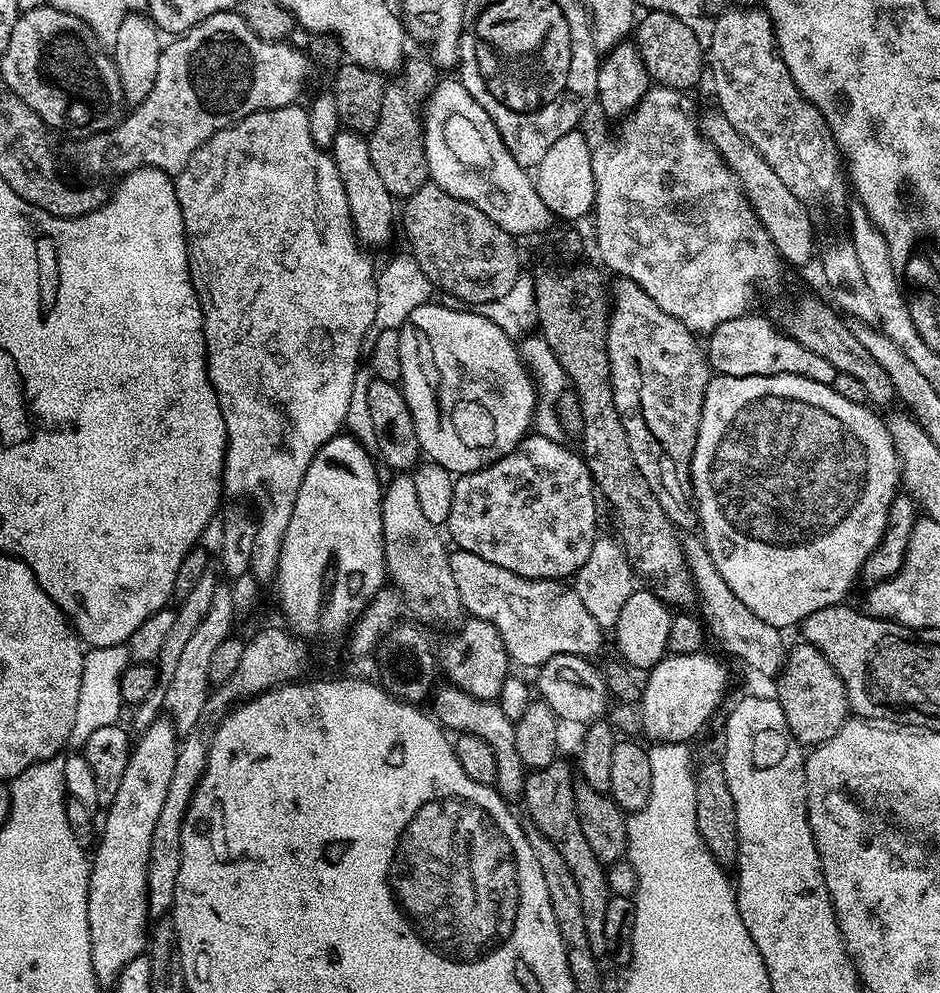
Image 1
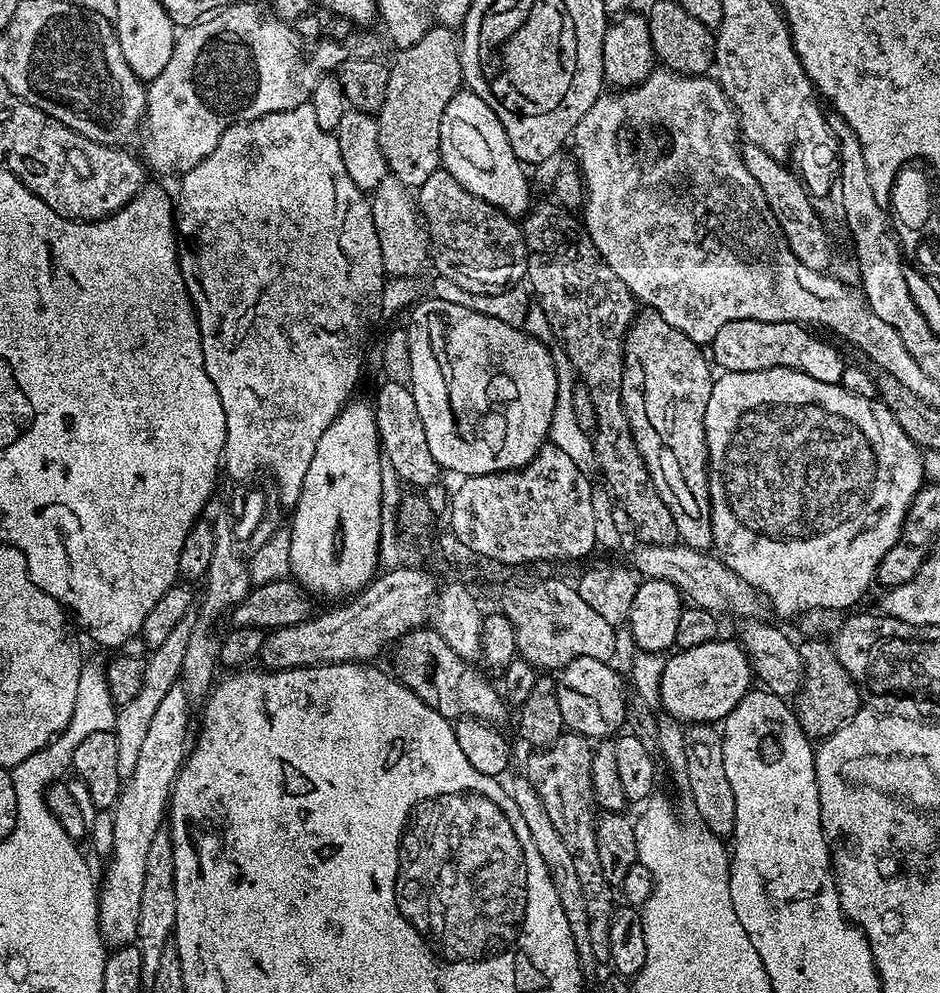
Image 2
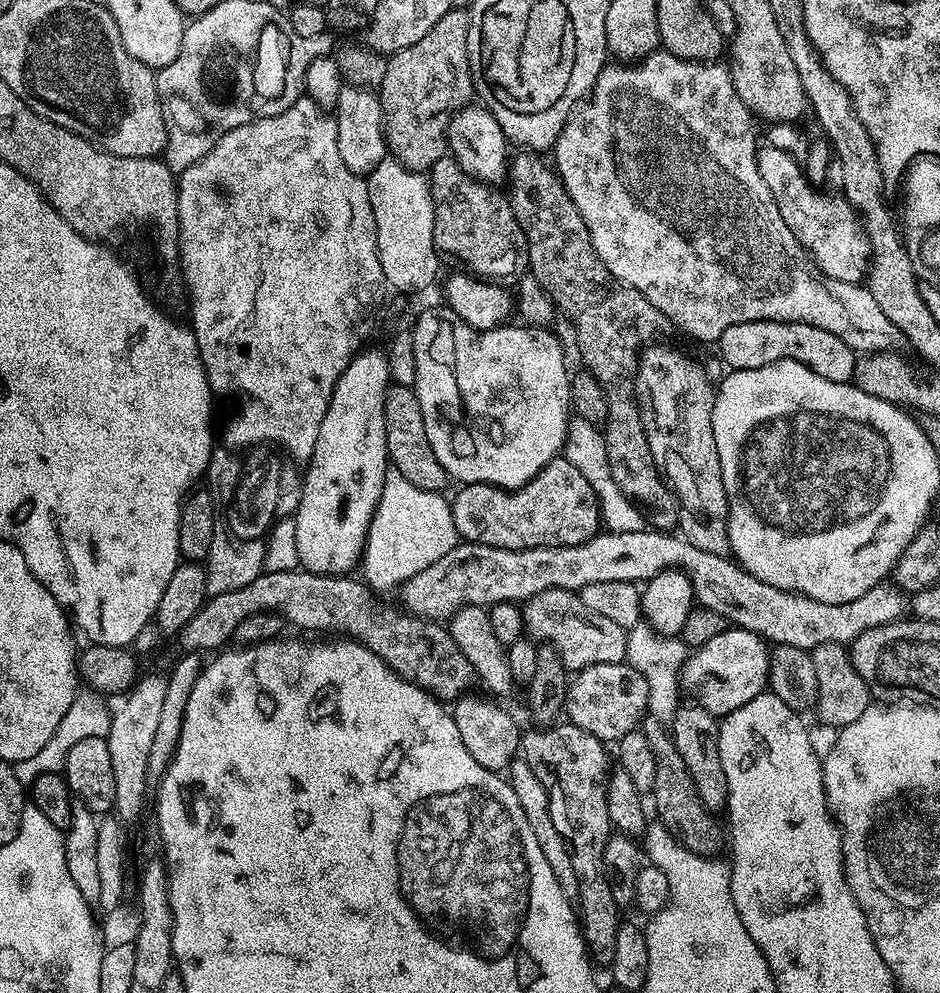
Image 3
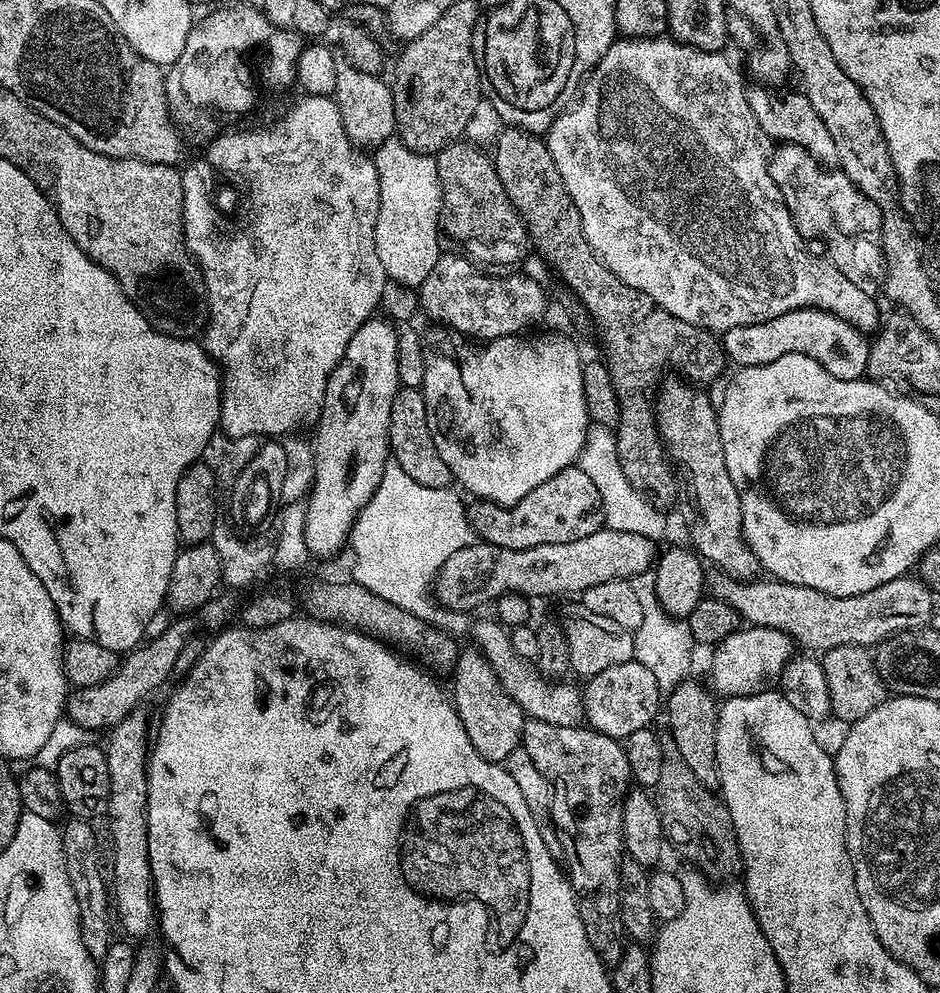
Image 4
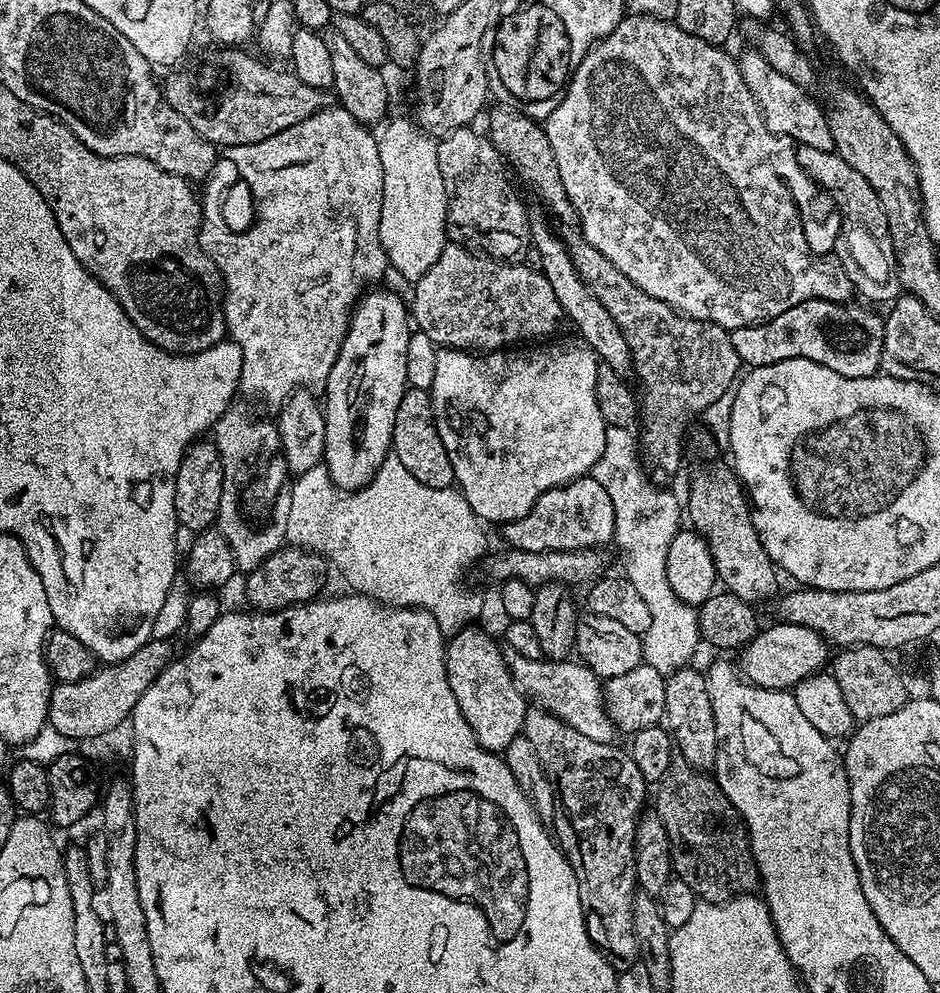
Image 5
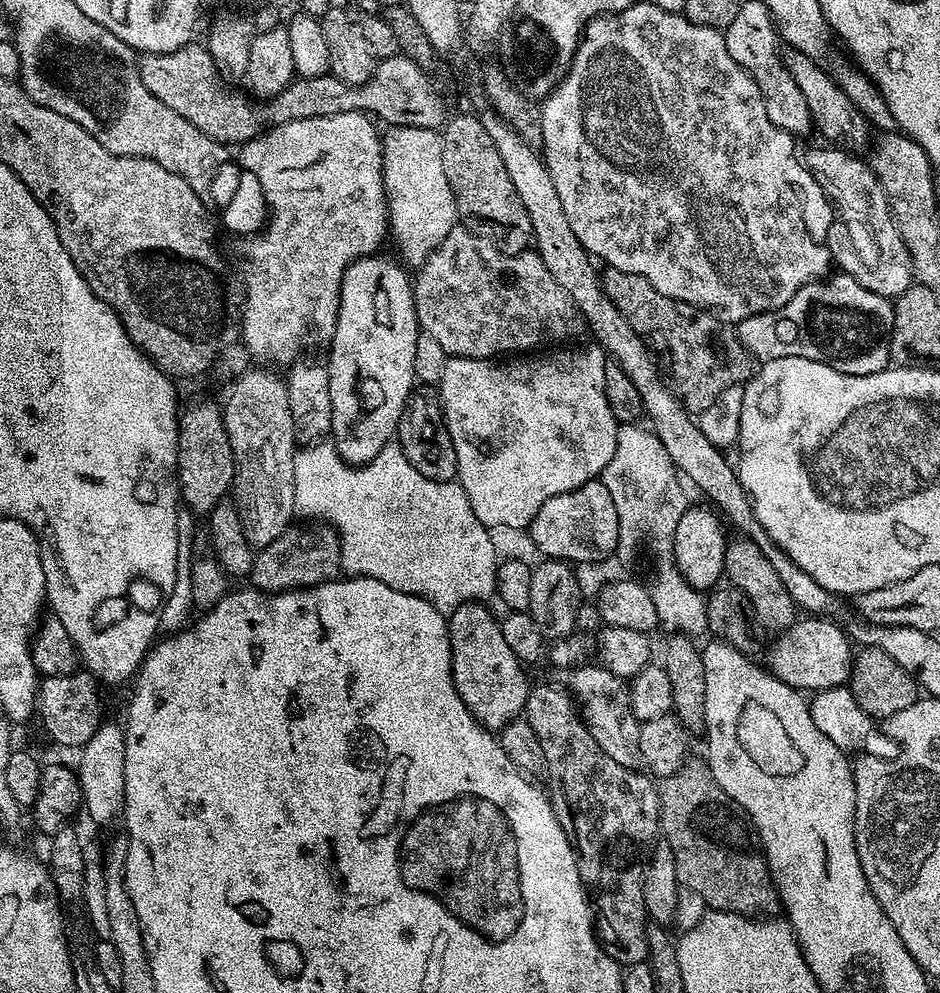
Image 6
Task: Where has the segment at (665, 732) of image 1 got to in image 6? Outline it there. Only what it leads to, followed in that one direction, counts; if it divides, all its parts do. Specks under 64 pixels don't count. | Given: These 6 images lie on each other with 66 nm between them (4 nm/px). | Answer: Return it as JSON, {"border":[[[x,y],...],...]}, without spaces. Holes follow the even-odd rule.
{"border":[[[800,618],[792,624],[787,631],[779,633],[776,640],[771,641],[767,649],[768,664],[766,668],[771,675],[776,676],[786,686],[803,690],[808,694],[815,694],[827,688],[843,688],[852,678],[852,661],[854,659],[854,645],[848,639],[848,633],[843,627],[836,625],[837,621],[832,618]]]}

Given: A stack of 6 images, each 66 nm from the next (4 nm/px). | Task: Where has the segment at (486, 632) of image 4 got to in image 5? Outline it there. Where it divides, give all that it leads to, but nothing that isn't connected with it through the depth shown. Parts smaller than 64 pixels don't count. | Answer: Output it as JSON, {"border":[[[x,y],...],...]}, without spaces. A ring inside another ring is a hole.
{"border":[[[504,648],[504,661],[508,664],[510,674],[514,678],[516,688],[533,705],[545,708],[559,720],[565,720],[578,734],[586,734],[586,738],[594,738],[594,742],[613,743],[618,736],[618,729],[608,717],[604,709],[604,690],[600,677],[594,674],[583,662],[567,660],[535,660],[518,654],[518,650]]]}

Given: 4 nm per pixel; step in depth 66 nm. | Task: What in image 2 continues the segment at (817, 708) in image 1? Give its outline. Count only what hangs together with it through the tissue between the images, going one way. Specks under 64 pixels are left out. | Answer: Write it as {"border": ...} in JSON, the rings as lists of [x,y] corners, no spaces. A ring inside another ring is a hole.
{"border":[[[808,638],[799,645],[804,660],[804,683],[794,697],[794,711],[802,730],[809,738],[834,734],[862,707],[862,692],[846,674],[842,662],[834,654],[831,643],[824,638]]]}

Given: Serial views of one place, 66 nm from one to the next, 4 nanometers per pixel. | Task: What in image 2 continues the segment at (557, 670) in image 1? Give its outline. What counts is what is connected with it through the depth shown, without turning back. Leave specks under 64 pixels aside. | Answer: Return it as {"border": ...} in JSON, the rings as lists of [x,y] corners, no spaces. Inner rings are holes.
{"border":[[[583,656],[574,658],[559,669],[555,677],[556,698],[567,731],[589,738],[612,738],[621,731],[628,702],[624,684],[612,666],[611,663],[598,658]]]}

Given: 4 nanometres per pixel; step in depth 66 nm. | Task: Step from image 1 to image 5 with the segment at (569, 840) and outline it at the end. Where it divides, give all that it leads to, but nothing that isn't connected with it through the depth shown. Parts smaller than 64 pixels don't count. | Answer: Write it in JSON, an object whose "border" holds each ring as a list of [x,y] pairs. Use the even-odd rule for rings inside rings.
{"border":[[[539,706],[529,707],[524,719],[522,733],[530,738],[538,750],[540,765],[548,773],[552,781],[562,816],[568,819],[572,827],[572,836],[576,839],[576,848],[567,849],[568,861],[572,864],[574,878],[578,878],[578,898],[582,902],[584,921],[588,936],[604,955],[606,962],[616,969],[617,973],[625,972],[630,966],[638,962],[640,951],[638,942],[634,938],[634,918],[632,917],[632,898],[638,891],[636,883],[636,824],[645,811],[644,795],[649,785],[642,778],[642,770],[634,766],[631,755],[615,743],[603,744],[594,742],[594,738],[586,738],[586,734],[578,734],[574,726],[565,720],[559,720],[554,714]]]}

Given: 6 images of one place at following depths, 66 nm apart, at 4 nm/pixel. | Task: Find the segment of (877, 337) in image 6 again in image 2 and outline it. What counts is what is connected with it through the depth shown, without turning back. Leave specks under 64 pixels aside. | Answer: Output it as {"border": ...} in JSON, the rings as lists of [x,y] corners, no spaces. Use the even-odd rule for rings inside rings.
{"border":[[[735,320],[726,322],[726,326],[722,326],[718,334],[714,334],[710,356],[715,367],[726,372],[789,368],[802,374],[810,374],[810,378],[818,378],[818,382],[839,384],[846,367],[844,356],[834,345],[819,340],[815,334],[817,335],[815,331],[809,330],[803,324]]]}

